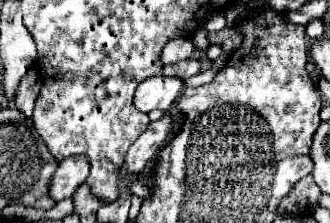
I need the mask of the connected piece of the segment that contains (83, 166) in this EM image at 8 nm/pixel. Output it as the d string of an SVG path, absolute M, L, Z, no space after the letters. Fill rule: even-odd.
M73 156L59 162L57 172L49 182L49 196L55 202L71 198L75 190L87 180L89 176L89 162L85 156Z

